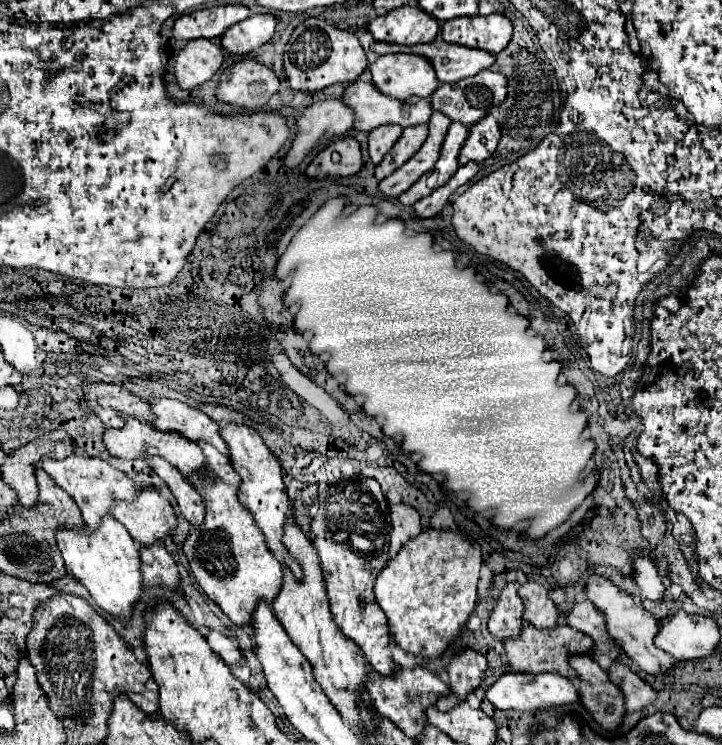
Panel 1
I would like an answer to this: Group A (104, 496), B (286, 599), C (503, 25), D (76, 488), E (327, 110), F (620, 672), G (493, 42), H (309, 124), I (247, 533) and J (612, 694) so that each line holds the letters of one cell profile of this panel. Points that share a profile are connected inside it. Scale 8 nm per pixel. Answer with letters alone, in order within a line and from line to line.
A D
B
C G
E H
F
I
J

